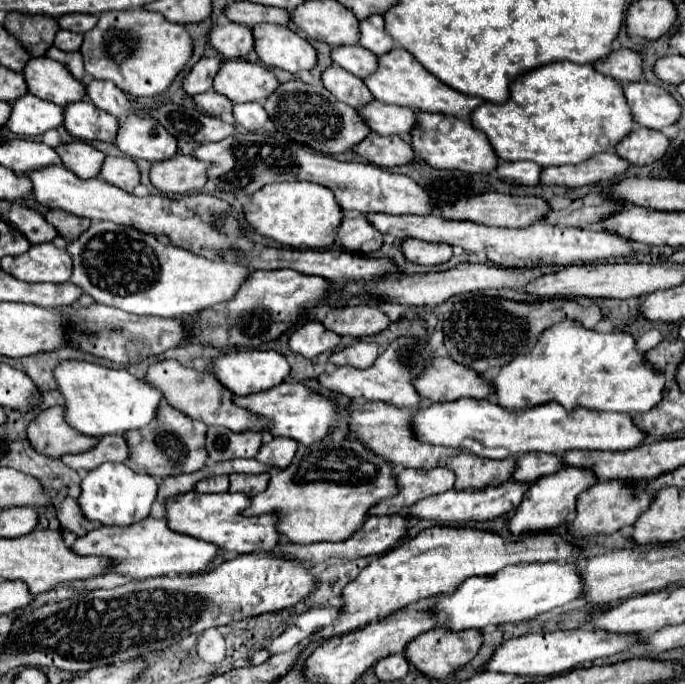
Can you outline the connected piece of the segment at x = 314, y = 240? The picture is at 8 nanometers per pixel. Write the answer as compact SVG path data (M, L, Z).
M280 182L258 190L250 204L244 206L250 226L272 240L292 248L328 248L336 244L342 208L330 188L316 182Z

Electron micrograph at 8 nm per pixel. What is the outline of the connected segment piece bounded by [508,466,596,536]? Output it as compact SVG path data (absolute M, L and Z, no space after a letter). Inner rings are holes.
M570 466L562 468L552 476L544 476L536 480L532 486L528 486L522 504L516 508L516 514L510 518L508 524L510 534L518 536L518 534L532 534L532 532L550 532L562 526L568 520L568 516L572 516L576 510L576 496L586 488L590 488L594 482L596 476L592 476L592 472L588 472L586 468L570 468Z

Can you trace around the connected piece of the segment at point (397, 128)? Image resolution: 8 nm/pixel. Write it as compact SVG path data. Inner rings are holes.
M378 100L360 108L364 122L378 134L398 134L406 136L412 132L412 124L416 124L416 116L410 108L382 104Z

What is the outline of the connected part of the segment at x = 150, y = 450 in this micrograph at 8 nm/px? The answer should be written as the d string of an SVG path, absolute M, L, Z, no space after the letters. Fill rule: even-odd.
M162 404L152 424L138 428L136 432L124 432L126 444L130 448L126 466L132 468L134 472L144 472L160 478L196 472L206 464L206 458L208 458L204 448L204 436L206 436L206 424L192 420L190 416L182 414L180 410L168 404Z

